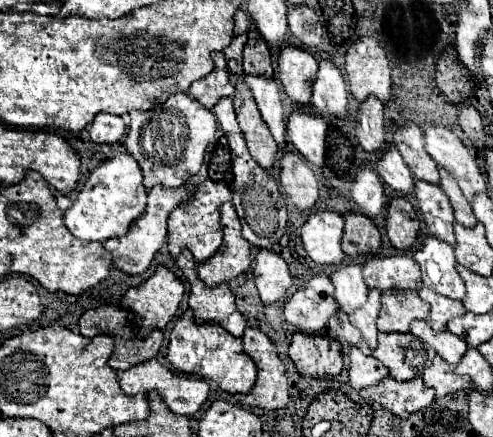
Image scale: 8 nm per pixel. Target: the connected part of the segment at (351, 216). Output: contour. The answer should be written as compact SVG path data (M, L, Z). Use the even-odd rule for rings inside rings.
M346 213L344 215L344 237L342 249L348 257L358 259L366 255L376 255L382 249L382 239L378 227L360 213Z

